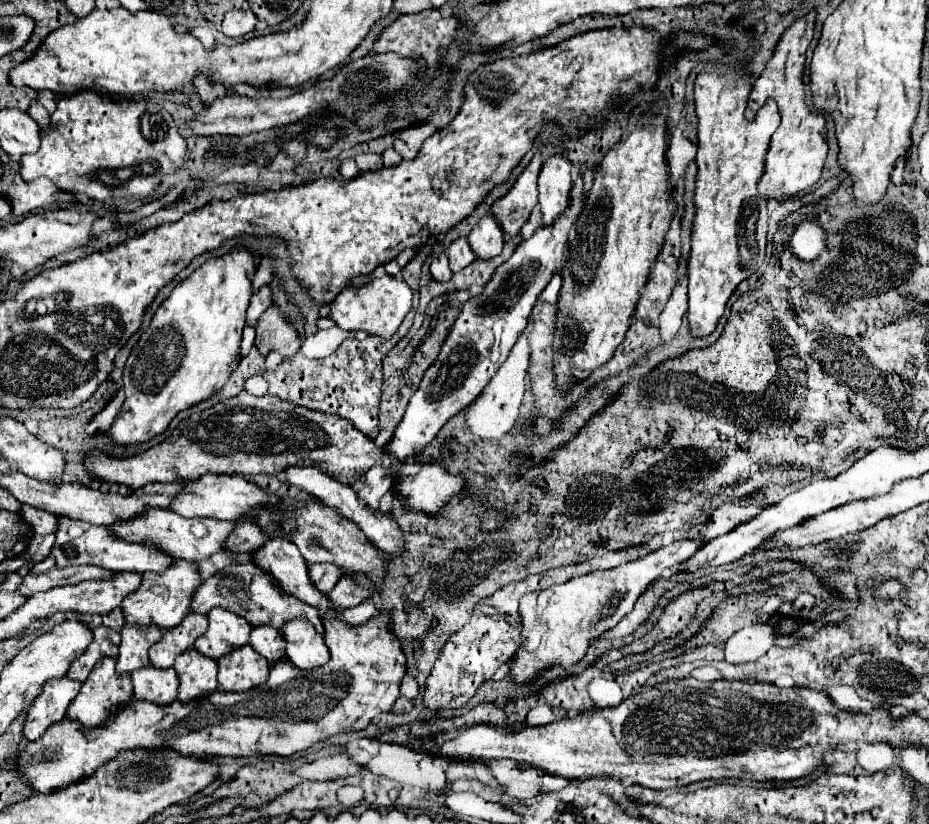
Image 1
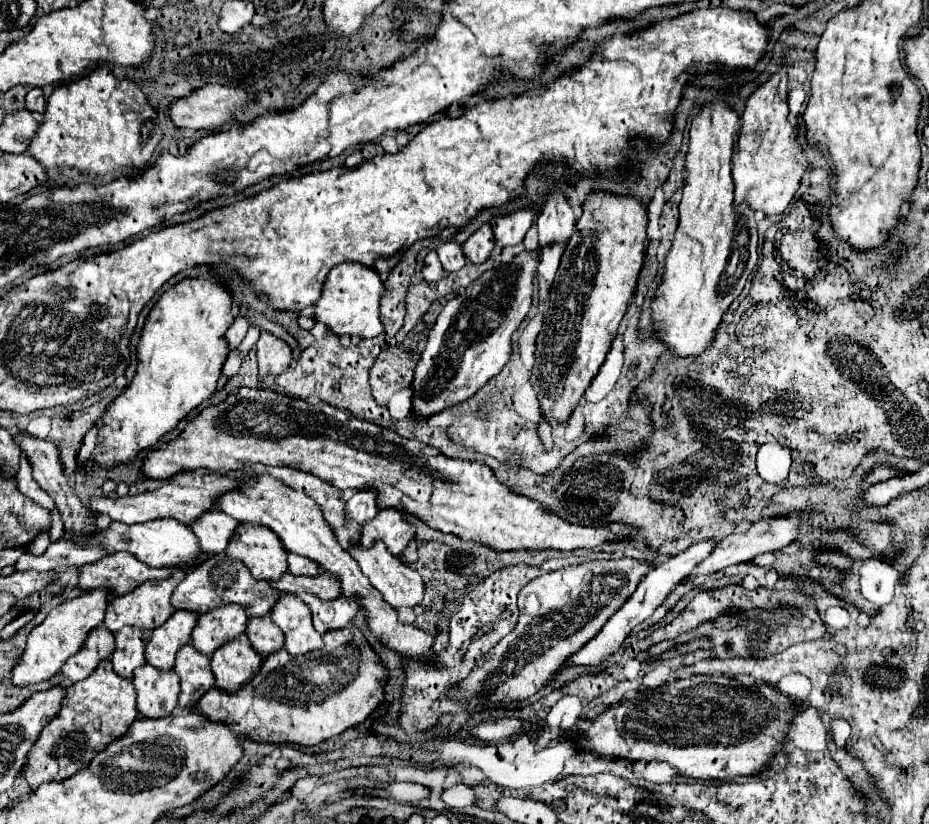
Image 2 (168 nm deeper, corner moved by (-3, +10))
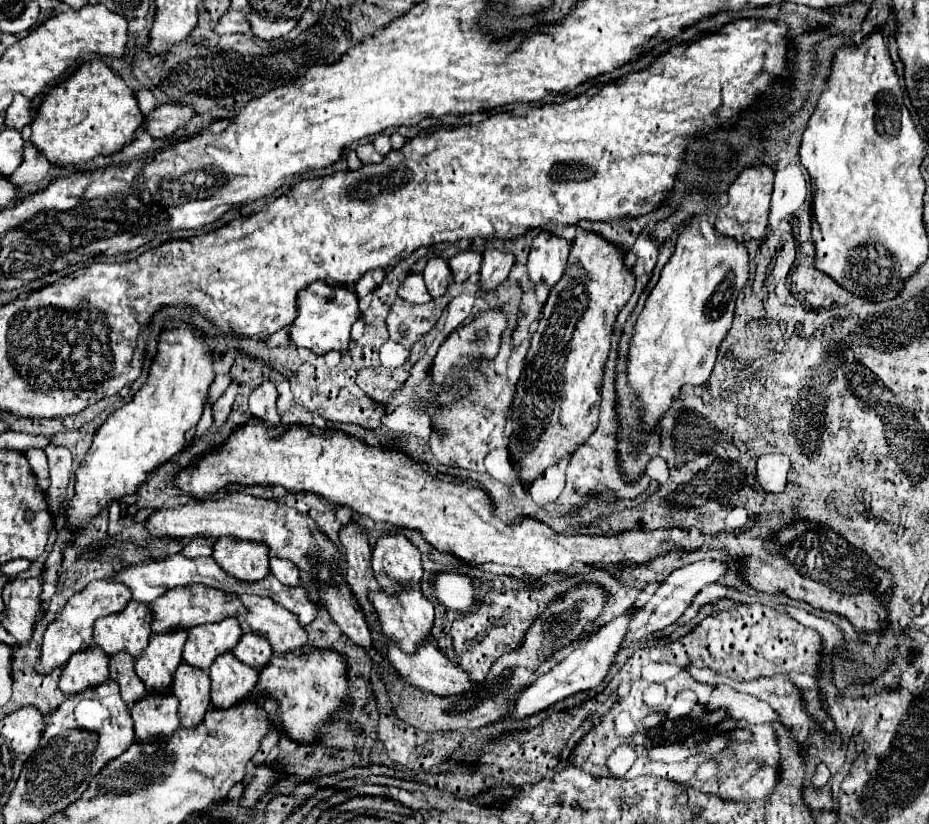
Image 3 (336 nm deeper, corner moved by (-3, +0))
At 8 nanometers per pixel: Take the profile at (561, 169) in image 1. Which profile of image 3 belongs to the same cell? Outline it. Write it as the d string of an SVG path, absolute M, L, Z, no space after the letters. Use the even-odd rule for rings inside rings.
M541 233L533 239L533 247L527 261L527 273L531 283L545 283L549 289L561 279L569 255L569 241Z

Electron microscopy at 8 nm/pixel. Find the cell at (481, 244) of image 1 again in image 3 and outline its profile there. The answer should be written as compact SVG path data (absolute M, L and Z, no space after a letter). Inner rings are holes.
M473 251L457 253L453 259L449 259L449 269L451 269L453 281L463 283L471 275L479 273L479 269L481 269L481 253L473 253Z

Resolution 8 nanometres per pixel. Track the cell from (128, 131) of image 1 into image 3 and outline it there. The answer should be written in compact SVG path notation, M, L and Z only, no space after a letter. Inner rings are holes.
M91 59L45 95L31 123L31 143L55 165L83 165L97 155L119 151L141 123L143 113L127 83L105 61Z

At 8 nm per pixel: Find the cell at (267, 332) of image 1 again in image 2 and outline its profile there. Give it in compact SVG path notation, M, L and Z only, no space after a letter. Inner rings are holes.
M261 331L261 337L255 349L257 349L257 361L259 361L259 387L263 387L263 375L271 373L277 377L289 367L293 349L289 347L289 343L285 343L283 339L267 331Z

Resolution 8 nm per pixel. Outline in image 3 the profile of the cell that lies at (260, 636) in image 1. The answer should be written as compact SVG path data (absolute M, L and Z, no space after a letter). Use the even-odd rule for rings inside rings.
M245 633L239 643L233 649L233 655L255 669L261 669L269 663L273 651L269 647L269 643L265 643L265 639L261 639L261 635L253 635L253 633Z

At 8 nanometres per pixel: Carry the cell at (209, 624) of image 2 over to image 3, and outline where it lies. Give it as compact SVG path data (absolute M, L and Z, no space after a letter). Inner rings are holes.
M235 617L205 627L193 627L183 647L183 661L199 669L209 669L217 655L233 651L241 635L243 631Z

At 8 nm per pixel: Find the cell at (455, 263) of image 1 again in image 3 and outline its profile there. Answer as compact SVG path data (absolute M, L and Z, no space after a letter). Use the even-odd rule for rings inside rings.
M439 257L431 259L431 261L425 265L425 269L423 269L423 279L425 279L427 291L429 291L429 295L431 295L433 299L445 295L447 283L449 283L449 279L451 279L447 263L445 263L443 259L439 259Z

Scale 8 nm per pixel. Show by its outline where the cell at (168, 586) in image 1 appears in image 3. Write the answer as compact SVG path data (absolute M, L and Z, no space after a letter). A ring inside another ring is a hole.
M131 601L121 613L97 619L93 625L93 647L99 647L105 655L125 651L137 659L151 635L151 619L147 605Z

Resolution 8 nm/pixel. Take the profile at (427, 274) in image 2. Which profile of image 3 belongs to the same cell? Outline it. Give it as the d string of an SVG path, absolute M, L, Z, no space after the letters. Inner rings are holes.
M407 275L397 289L397 295L409 303L429 303L429 293L425 291L425 281L421 275Z

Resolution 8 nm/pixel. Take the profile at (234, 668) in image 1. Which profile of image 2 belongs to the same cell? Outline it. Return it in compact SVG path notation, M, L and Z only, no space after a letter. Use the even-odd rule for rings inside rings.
M239 635L211 655L215 685L227 693L235 693L259 673L261 663L263 655L253 649L247 635Z

